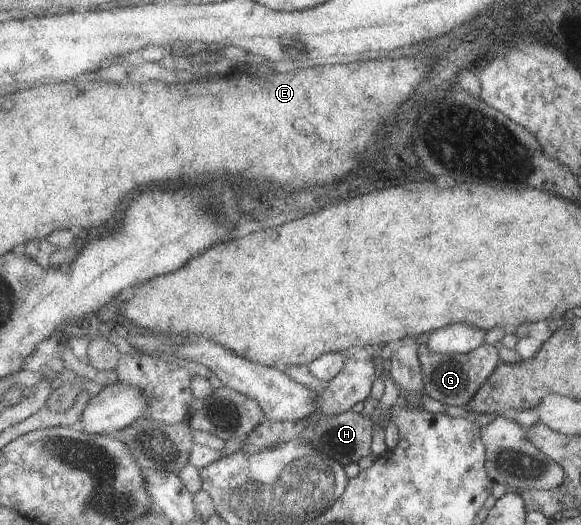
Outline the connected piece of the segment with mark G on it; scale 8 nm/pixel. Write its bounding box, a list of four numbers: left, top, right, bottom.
[417,342,500,406]

